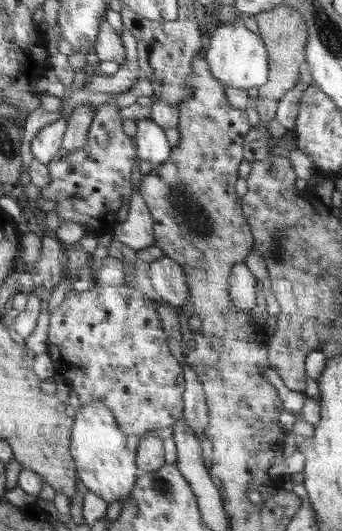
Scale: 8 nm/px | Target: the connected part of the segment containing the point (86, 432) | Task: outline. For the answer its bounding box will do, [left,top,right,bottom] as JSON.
[71,401,173,505]

